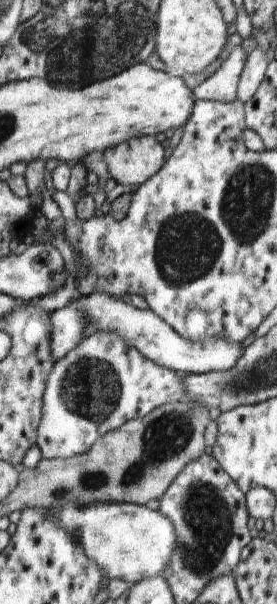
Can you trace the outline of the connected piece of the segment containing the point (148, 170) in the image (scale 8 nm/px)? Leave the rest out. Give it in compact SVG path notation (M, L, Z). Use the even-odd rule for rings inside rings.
M155 136L135 137L100 155L117 184L141 186L165 163L165 148Z

